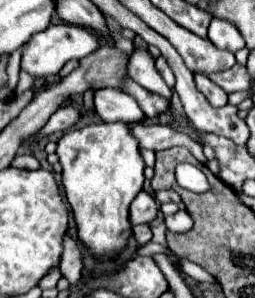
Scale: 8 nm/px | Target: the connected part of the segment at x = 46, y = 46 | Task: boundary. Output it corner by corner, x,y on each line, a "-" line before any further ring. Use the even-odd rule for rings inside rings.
50,24
46,30
36,32
30,36
30,40
22,46
22,62
20,68
26,70
34,78
44,78
44,76
54,76
58,74
64,64
72,58
84,58
90,52
94,52
100,44
100,38
96,32
72,26
72,24

